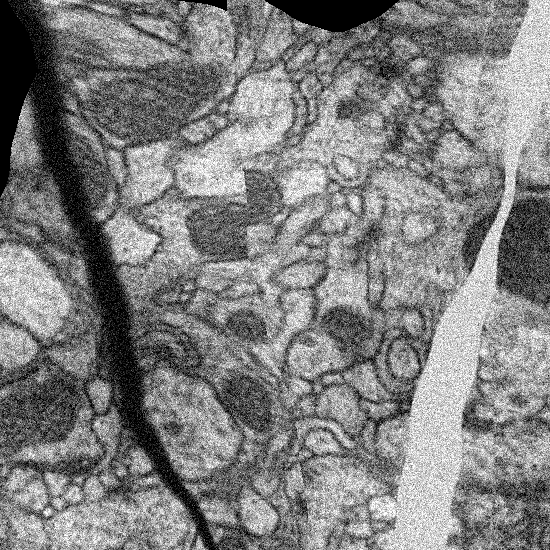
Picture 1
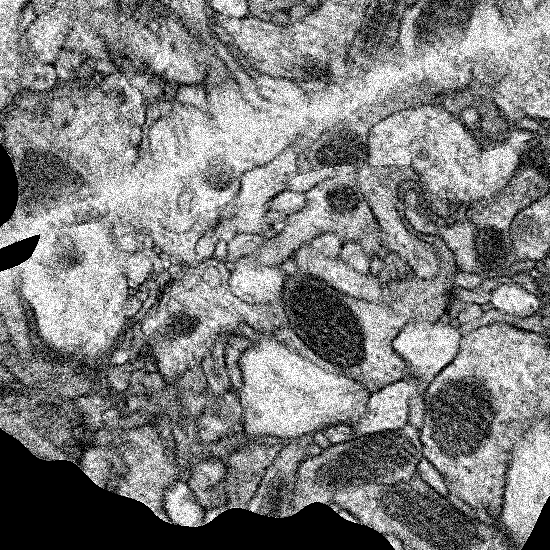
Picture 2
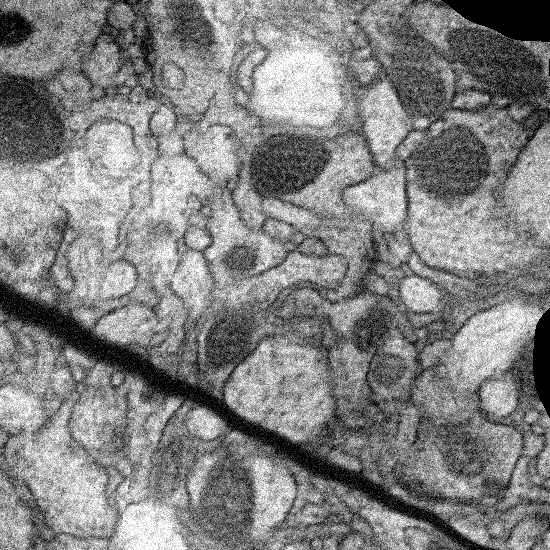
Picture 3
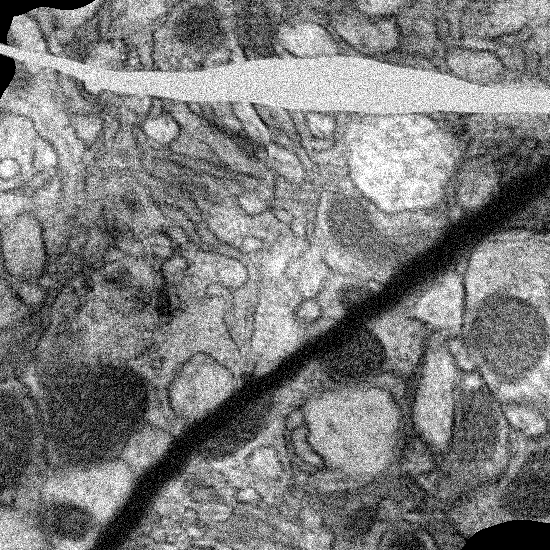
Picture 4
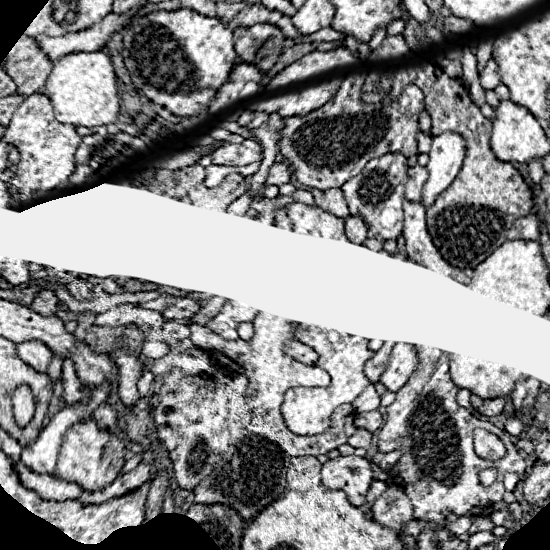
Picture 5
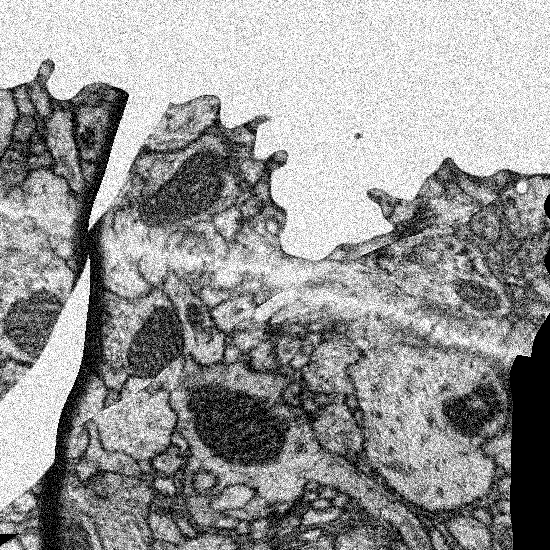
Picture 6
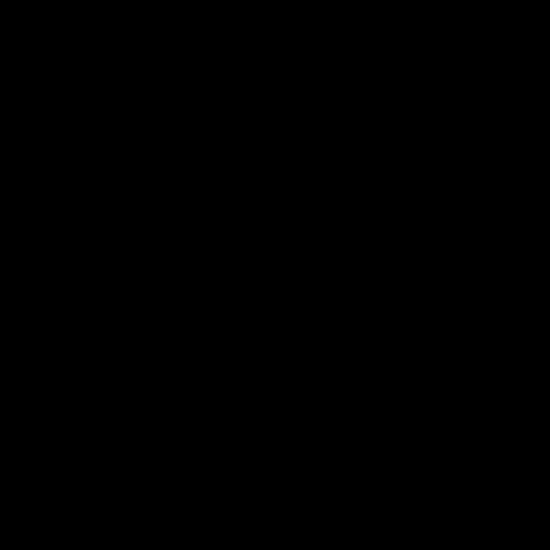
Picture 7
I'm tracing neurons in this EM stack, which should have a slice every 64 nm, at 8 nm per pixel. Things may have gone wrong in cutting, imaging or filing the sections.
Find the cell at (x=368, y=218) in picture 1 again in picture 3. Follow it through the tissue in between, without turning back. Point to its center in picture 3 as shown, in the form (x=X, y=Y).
(x=165, y=119)

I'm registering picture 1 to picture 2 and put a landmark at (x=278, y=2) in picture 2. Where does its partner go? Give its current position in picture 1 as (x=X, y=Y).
(x=352, y=528)

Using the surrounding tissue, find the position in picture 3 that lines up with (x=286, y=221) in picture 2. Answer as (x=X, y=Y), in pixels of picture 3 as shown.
(x=209, y=218)

